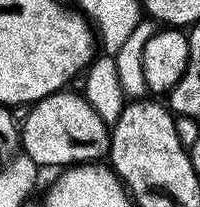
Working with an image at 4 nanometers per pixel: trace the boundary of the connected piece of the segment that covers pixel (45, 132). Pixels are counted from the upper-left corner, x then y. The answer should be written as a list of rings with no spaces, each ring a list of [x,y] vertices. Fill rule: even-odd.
[[[72,90],[56,92],[31,105],[29,112],[32,113],[22,120],[22,152],[34,160],[37,169],[67,170],[73,166],[88,166],[109,155],[112,144],[110,126],[103,122],[83,95],[75,96]]]

